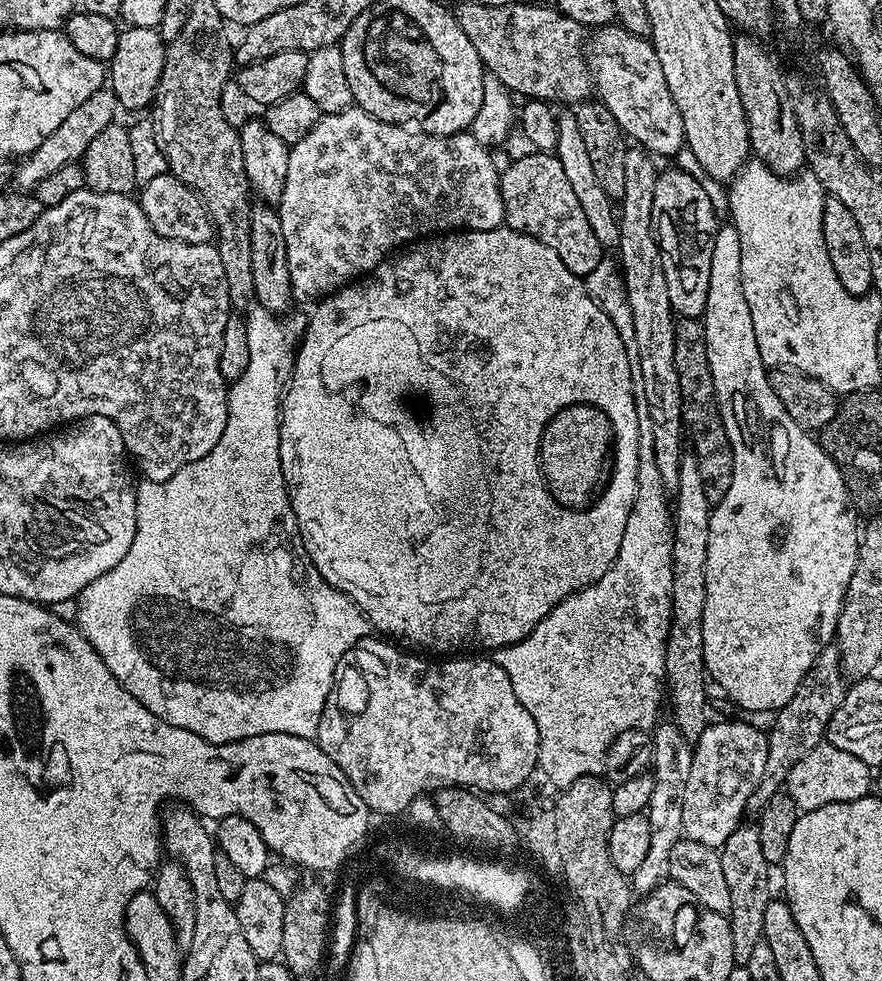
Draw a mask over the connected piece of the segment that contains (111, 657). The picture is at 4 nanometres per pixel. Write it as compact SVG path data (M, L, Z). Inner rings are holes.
M228 406L226 426L222 430L222 438L218 438L216 445L205 456L198 458L194 462L190 462L186 466L182 466L174 475L166 478L162 482L141 479L136 484L136 533L134 534L134 542L130 542L130 550L126 550L126 558L122 558L122 562L118 562L118 566L106 570L106 574L94 578L94 582L90 582L85 586L80 591L79 596L75 597L75 604L76 616L74 615L74 620L80 632L88 639L90 646L94 646L94 650L102 658L102 662L106 662L110 674L114 674L114 678L118 678L118 682L122 687L130 694L134 694L134 698L138 698L138 702L142 702L142 706L146 706L146 710L150 710L150 714L162 718L169 729L174 726L182 726L182 730L190 730L194 734L202 737L203 740L208 740L211 744L229 744L247 736L274 734L275 732L306 736L309 738L315 737L316 731L318 730L318 722L322 718L324 704L332 692L332 685L340 667L340 659L350 649L355 648L361 640L371 637L374 632L371 622L361 612L359 606L345 592L339 592L334 586L330 586L322 578L322 574L314 567L312 561L308 559L298 539L296 519L292 513L292 504L288 501L288 488L284 485L284 475L282 474L282 466L280 465L280 422L270 422L270 406Z

